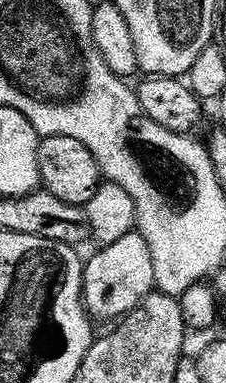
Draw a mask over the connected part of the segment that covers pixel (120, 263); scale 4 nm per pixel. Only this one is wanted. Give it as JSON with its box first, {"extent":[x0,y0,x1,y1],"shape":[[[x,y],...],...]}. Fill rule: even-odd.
{"extent":[81,229,155,319],"shape":[[[134,229],[119,237],[119,241],[111,241],[96,249],[98,251],[83,263],[81,294],[86,312],[101,319],[113,319],[124,311],[132,312],[155,287],[147,241],[143,241],[140,231]]]}

